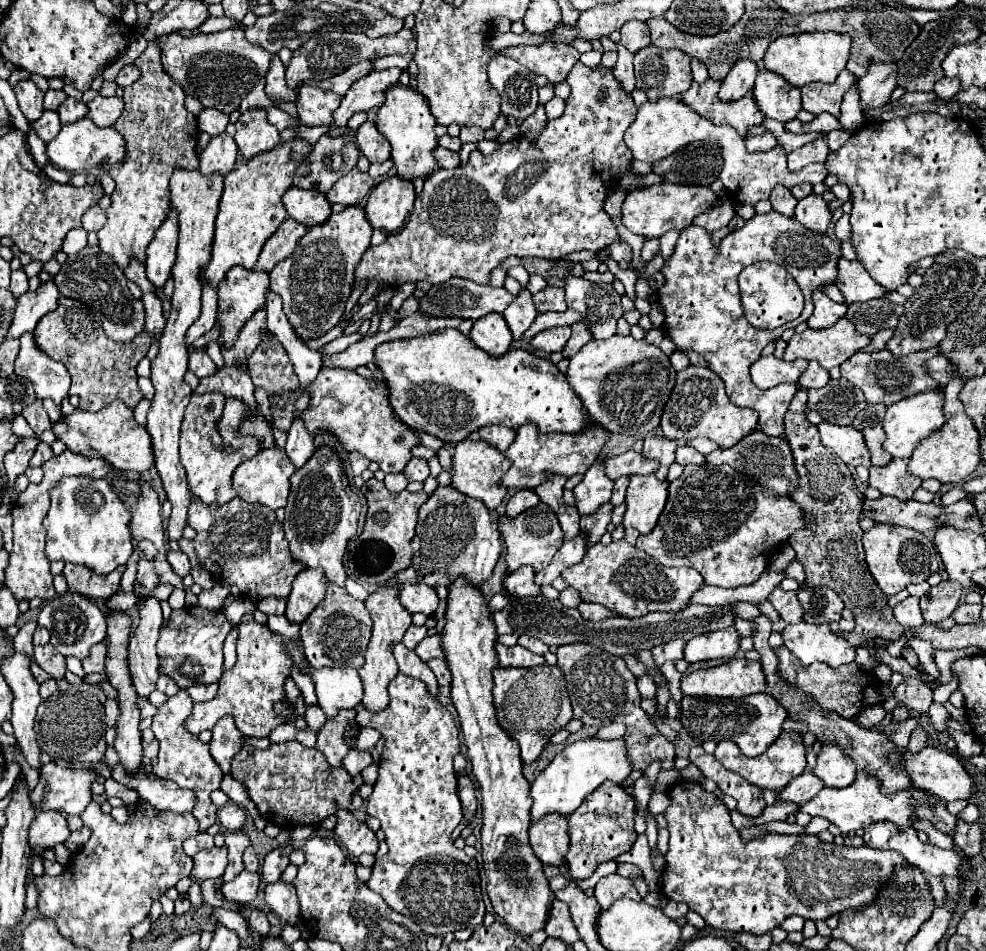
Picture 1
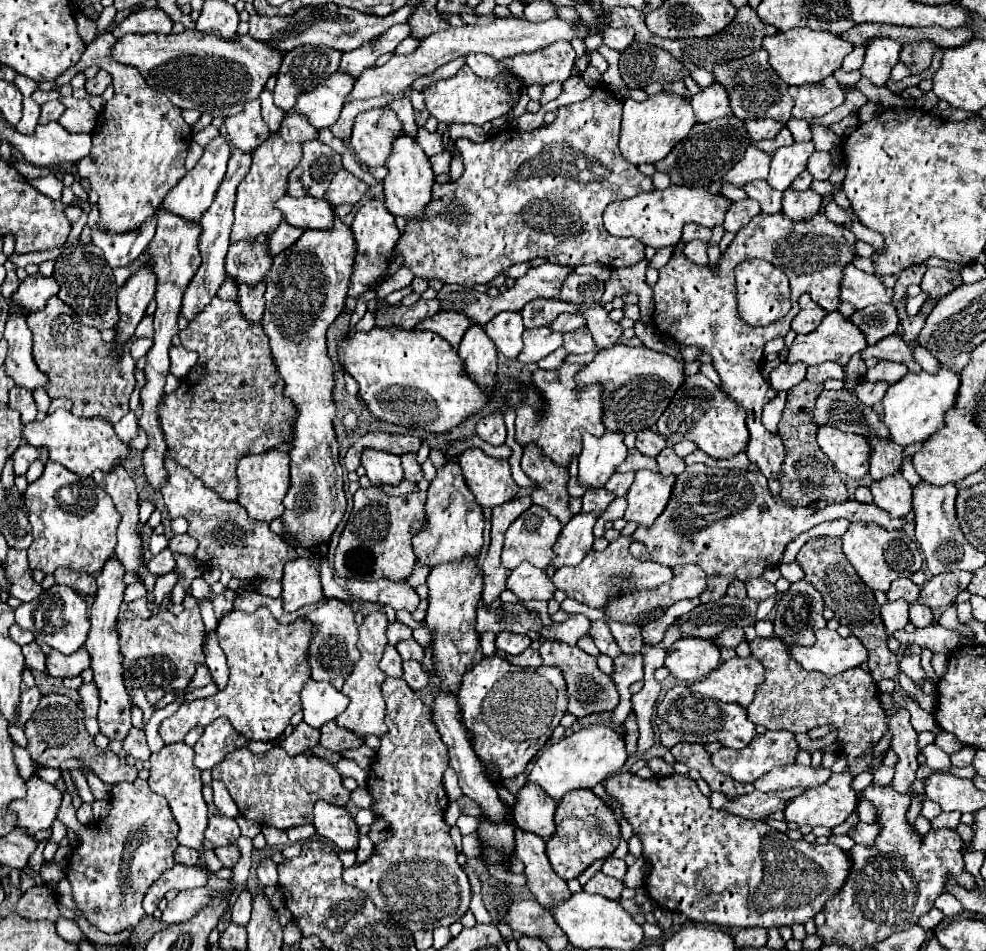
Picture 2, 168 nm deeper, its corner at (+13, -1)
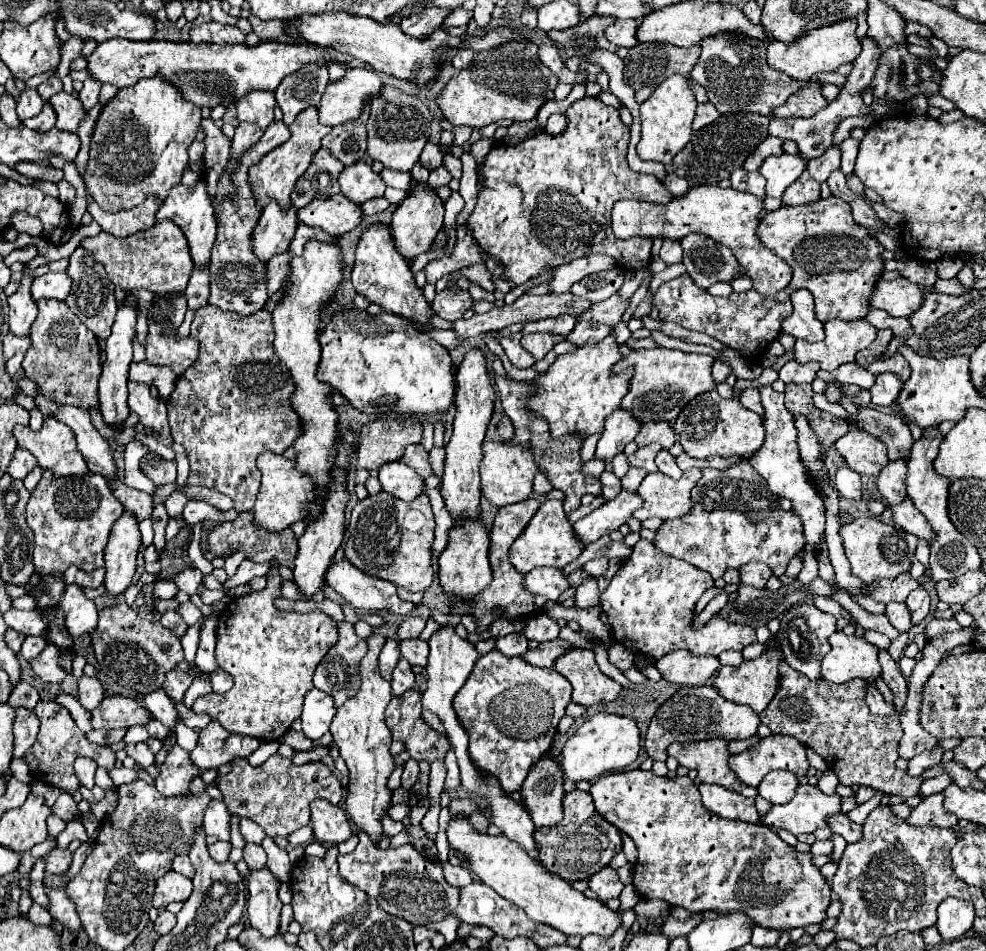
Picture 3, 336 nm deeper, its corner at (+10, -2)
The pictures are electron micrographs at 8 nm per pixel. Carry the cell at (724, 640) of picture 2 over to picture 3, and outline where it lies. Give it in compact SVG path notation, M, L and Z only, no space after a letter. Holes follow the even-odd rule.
M646 539L634 545L632 557L622 561L618 573L612 577L600 605L612 627L612 635L618 643L626 645L632 653L642 653L652 659L660 659L670 651L686 649L694 655L718 657L726 649L742 651L746 645L756 643L756 631L746 625L738 625L730 619L712 619L704 627L694 629L694 607L701 590L712 587L712 577L698 567L666 557L654 549Z

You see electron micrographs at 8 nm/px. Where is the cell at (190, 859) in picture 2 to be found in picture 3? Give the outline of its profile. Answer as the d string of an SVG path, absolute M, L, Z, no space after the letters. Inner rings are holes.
M178 855L178 857L174 857L172 869L174 869L176 873L182 873L182 875L186 875L188 879L192 879L192 877L194 877L194 867L190 865L190 859L188 859L188 855Z

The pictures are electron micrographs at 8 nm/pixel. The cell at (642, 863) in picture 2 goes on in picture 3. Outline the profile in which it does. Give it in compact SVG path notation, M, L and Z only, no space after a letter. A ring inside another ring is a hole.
M626 885L626 887L624 887L624 891L620 893L620 897L624 897L624 901L622 901L620 909L616 911L616 913L620 913L620 915L622 915L626 909L632 909L632 907L638 903L638 899L640 899L640 897L638 897L638 893L636 893L636 889L634 889L634 885Z

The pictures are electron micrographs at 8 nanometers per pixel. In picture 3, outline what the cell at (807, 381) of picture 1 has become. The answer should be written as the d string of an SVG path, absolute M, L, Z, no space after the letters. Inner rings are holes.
M848 363L848 365L840 365L836 371L818 371L818 379L822 381L840 381L844 385L858 385L862 389L870 389L876 381L876 377L862 365L858 363Z

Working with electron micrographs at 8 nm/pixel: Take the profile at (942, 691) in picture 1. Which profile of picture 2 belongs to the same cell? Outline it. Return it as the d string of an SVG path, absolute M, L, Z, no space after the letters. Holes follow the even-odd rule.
M933 654L933 660L931 660L931 666L937 674L937 678L941 678L943 674L947 674L947 656L945 654Z

